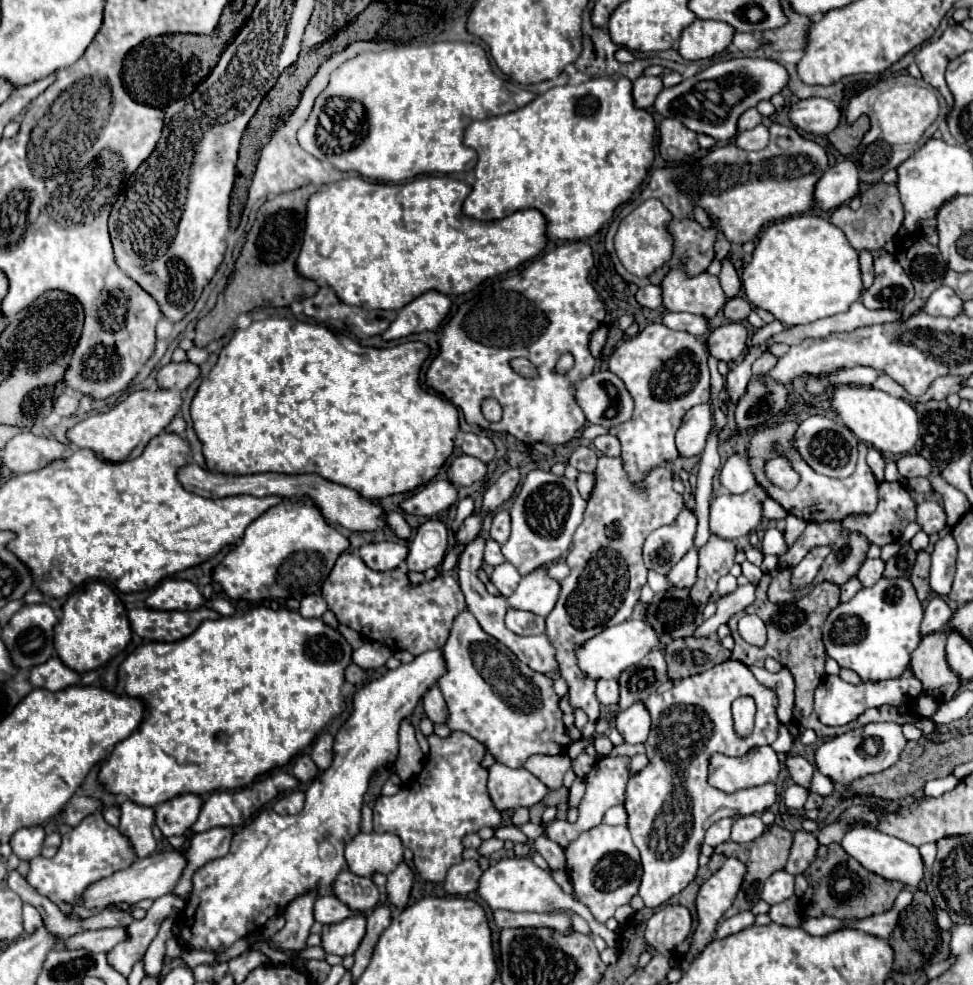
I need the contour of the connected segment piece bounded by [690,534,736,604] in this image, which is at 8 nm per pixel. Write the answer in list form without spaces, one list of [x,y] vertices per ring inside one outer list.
[[[710,536],[706,546],[698,550],[700,568],[698,582],[690,590],[690,598],[694,604],[706,604],[710,594],[716,590],[716,582],[720,576],[728,574],[734,564],[736,544],[732,540],[724,540],[720,536]]]

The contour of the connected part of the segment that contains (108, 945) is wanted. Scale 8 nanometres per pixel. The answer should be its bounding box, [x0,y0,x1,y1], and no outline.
[64,928,126,952]

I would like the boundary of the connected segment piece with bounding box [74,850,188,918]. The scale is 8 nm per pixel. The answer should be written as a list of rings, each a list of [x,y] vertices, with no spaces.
[[[168,850],[168,852],[156,852],[156,854],[150,854],[138,862],[134,862],[130,868],[126,870],[120,870],[100,882],[96,882],[94,886],[90,886],[84,894],[84,902],[74,906],[74,912],[80,916],[80,918],[90,918],[94,914],[98,914],[100,910],[104,908],[110,908],[114,904],[120,904],[120,902],[126,902],[126,904],[136,904],[144,898],[160,898],[164,894],[170,894],[174,890],[174,886],[178,884],[184,868],[186,868],[188,860],[184,856],[184,850]]]

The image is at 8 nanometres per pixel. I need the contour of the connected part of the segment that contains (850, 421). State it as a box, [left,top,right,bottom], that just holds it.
[828,386,918,454]

